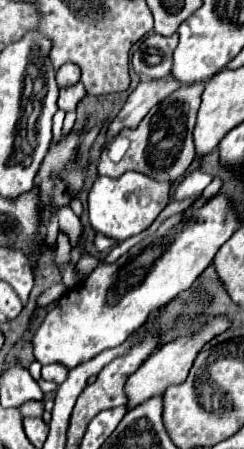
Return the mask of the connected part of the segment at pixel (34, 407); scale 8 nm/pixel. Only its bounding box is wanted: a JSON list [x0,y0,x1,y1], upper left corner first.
[18,401,44,417]

